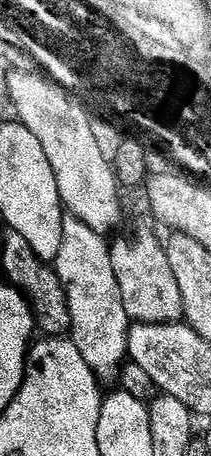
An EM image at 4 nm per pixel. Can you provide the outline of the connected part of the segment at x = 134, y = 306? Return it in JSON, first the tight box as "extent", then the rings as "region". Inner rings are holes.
{"extent":[110,232,183,324],"region":[[[138,232],[135,236],[122,236],[110,244],[112,270],[116,270],[116,282],[120,282],[120,298],[124,298],[124,310],[128,310],[131,321],[139,324],[173,324],[183,319],[180,286],[176,286],[176,274],[168,262],[166,245],[150,232]]]}

